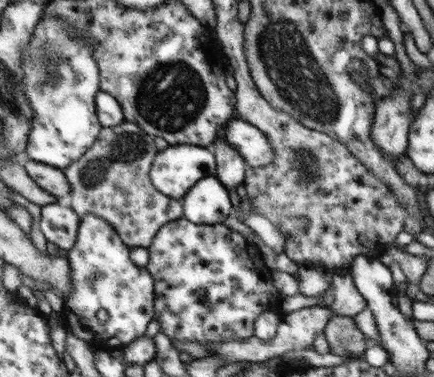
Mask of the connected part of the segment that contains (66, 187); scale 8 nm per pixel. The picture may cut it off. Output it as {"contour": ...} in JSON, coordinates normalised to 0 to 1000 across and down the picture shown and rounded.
{"contour":[[[62,419],[53,438],[65,467],[97,501],[138,525],[161,515],[164,483],[143,448]]]}

